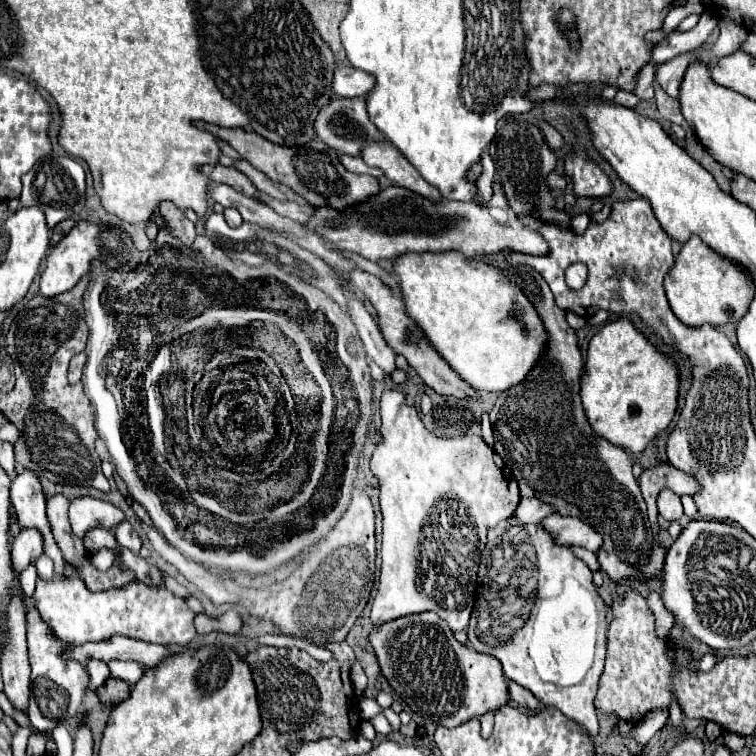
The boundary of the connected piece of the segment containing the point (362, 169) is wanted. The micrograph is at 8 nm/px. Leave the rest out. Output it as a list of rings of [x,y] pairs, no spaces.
[[[339,156],[341,158],[341,164],[347,168],[347,170],[353,170],[357,174],[371,174],[375,178],[381,178],[383,172],[379,168],[371,168],[367,166],[359,156]]]

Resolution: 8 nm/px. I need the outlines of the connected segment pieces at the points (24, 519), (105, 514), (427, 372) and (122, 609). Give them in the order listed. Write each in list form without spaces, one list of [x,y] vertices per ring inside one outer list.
[[[21,470],[15,480],[11,482],[11,504],[15,506],[17,518],[21,528],[25,526],[37,526],[45,538],[45,554],[53,558],[55,562],[55,572],[63,574],[65,570],[65,560],[61,556],[61,550],[57,548],[49,520],[45,516],[45,494],[41,490],[41,482],[35,472],[31,470]]]
[[[81,496],[81,498],[71,500],[69,514],[71,514],[73,532],[77,536],[83,536],[87,530],[95,526],[113,528],[117,526],[117,522],[123,522],[125,518],[125,512],[121,508],[99,498],[91,498],[91,496]]]
[[[353,270],[349,272],[351,282],[355,284],[355,288],[359,292],[365,294],[365,298],[369,298],[373,302],[373,306],[377,306],[377,314],[379,314],[379,328],[381,334],[385,338],[385,342],[393,348],[395,354],[401,354],[407,358],[409,366],[419,374],[419,378],[431,386],[437,394],[445,394],[445,396],[455,396],[455,398],[463,398],[469,402],[479,402],[481,394],[479,390],[475,390],[469,382],[465,382],[445,360],[443,356],[433,348],[433,344],[427,340],[427,336],[423,334],[423,330],[417,326],[417,322],[407,314],[405,304],[399,296],[395,296],[395,292],[385,286],[381,280],[373,278],[373,274],[367,274],[363,270]]]
[[[37,576],[35,592],[29,600],[37,608],[41,620],[51,628],[53,636],[69,644],[81,644],[121,634],[145,642],[187,646],[195,636],[195,612],[189,610],[185,600],[165,588],[153,590],[141,582],[129,584],[121,590],[93,594],[87,590],[79,576],[61,576],[57,580],[43,580]]]

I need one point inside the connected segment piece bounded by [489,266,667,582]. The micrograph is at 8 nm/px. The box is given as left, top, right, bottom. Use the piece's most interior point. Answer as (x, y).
(541, 432)

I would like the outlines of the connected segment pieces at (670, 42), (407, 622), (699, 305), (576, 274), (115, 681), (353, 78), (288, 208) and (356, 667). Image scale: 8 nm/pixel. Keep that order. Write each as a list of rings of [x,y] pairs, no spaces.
[[[701,16],[695,28],[691,28],[687,32],[673,30],[671,34],[665,36],[663,42],[655,44],[651,58],[657,64],[663,64],[669,58],[675,58],[675,56],[685,54],[685,52],[693,52],[693,50],[701,48],[701,44],[707,40],[707,36],[711,34],[711,30],[715,26],[717,26],[717,18],[715,16]]]
[[[421,612],[405,618],[397,618],[379,626],[371,634],[371,646],[377,652],[379,666],[383,676],[389,680],[393,690],[407,700],[407,706],[421,714],[423,718],[435,722],[437,726],[459,726],[469,718],[483,716],[487,712],[495,712],[509,702],[509,680],[503,674],[501,662],[495,656],[481,654],[459,644],[453,636],[453,630],[435,614],[435,612]]]
[[[693,234],[675,258],[673,270],[665,276],[665,292],[675,316],[683,324],[711,324],[719,328],[727,322],[739,322],[745,316],[745,310],[753,300],[753,280],[745,268],[737,266],[737,262],[731,262],[719,252],[709,250],[709,246]]]
[[[575,263],[569,266],[565,272],[565,279],[569,287],[582,288],[588,276],[587,266],[583,263]]]
[[[109,676],[109,678],[103,682],[103,686],[99,686],[97,696],[99,696],[101,702],[119,704],[119,702],[123,702],[123,700],[129,696],[129,692],[131,692],[131,686],[129,686],[125,680]]]
[[[341,66],[333,76],[333,90],[343,98],[365,96],[373,90],[373,80],[375,78],[371,74],[363,74],[363,70],[357,70],[353,66]]]
[[[269,196],[269,206],[273,210],[277,210],[281,216],[287,216],[287,218],[293,218],[297,222],[303,222],[307,224],[311,220],[311,216],[315,214],[315,208],[311,204],[295,204],[295,202],[279,202],[279,200],[273,200]]]
[[[353,662],[353,666],[351,666],[351,680],[353,680],[357,696],[363,698],[365,696],[365,686],[367,686],[367,676],[365,676],[365,672],[363,672],[359,662]]]

